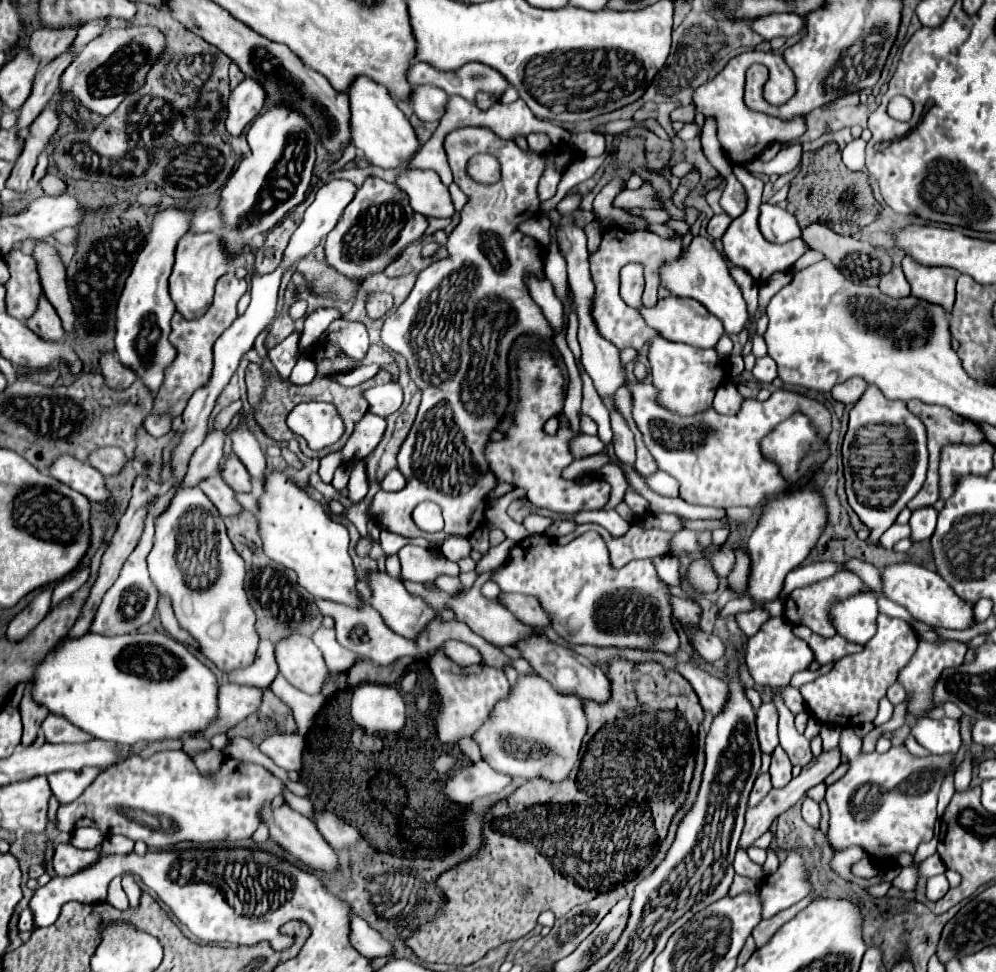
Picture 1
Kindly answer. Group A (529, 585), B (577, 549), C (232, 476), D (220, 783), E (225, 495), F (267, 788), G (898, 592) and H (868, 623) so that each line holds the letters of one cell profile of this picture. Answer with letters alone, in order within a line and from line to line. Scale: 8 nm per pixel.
A B
C
D F
E
G
H

